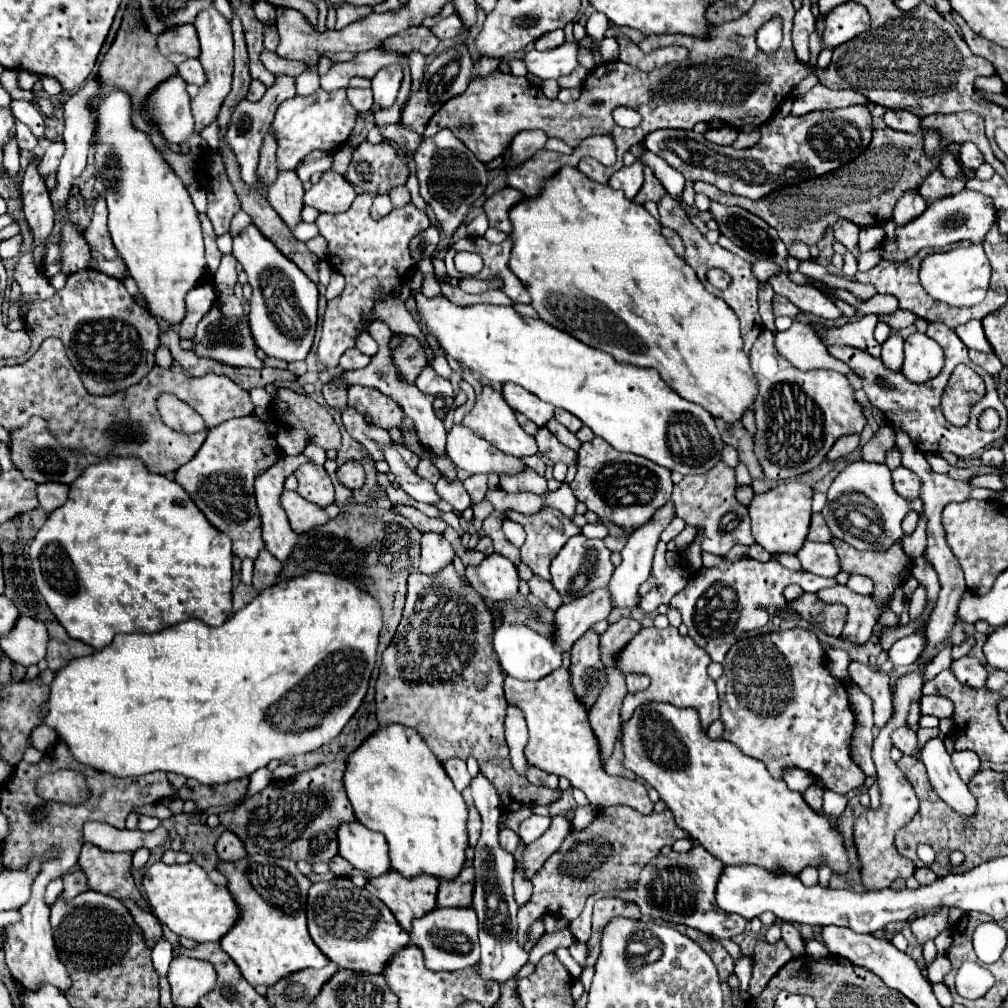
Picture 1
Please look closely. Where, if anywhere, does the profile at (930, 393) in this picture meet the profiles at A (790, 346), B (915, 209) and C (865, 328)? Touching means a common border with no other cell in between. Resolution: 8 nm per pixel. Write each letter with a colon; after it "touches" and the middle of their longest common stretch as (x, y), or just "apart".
A: touches (847, 365)
B: apart
C: touches (854, 347)

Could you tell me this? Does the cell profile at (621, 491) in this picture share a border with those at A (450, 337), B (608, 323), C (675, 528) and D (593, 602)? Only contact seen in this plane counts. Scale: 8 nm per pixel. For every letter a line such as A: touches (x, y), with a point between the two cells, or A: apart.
A: touches (633, 452)
B: apart
C: apart
D: apart

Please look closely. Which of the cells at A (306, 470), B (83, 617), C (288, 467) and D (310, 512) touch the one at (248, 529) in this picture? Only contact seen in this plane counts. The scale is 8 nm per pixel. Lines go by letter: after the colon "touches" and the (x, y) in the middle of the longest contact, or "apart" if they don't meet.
A: apart
B: touches (204, 514)
C: touches (255, 498)
D: apart

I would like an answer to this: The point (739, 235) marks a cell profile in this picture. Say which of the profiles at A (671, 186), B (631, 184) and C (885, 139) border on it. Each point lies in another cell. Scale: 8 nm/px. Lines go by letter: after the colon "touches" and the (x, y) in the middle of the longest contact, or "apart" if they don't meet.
A: apart
B: apart
C: touches (753, 214)

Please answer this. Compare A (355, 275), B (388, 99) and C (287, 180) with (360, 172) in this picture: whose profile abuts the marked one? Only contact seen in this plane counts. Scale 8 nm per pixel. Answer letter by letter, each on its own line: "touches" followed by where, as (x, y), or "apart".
A: touches (366, 192)
B: apart
C: apart

